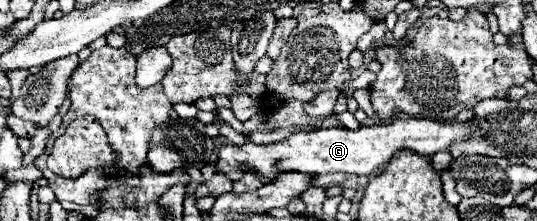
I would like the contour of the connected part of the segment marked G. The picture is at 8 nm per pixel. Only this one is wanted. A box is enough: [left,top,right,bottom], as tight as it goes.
[217,118,469,182]

